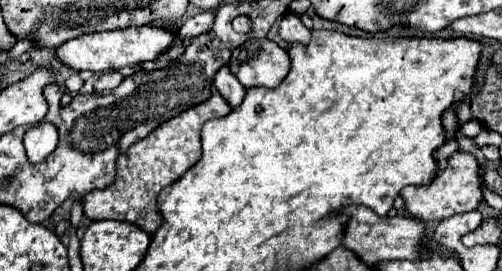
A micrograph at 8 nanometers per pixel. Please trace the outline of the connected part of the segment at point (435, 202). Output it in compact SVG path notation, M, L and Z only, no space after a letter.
M453 153L447 161L447 169L437 173L429 187L403 187L401 197L405 201L405 209L411 213L411 217L419 221L443 221L457 213L475 211L479 203L483 201L483 193L479 189L479 171L477 171L477 159L471 153Z

